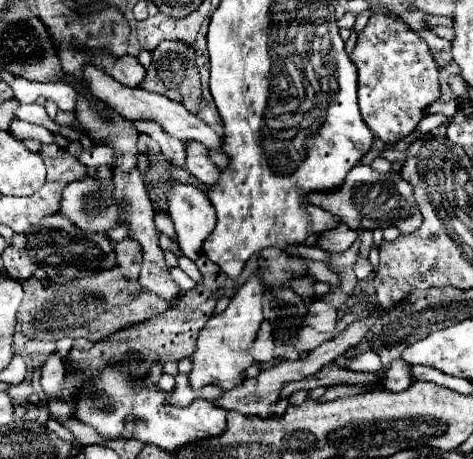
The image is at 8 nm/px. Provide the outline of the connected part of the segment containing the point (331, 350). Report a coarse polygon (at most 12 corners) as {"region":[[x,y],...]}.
{"region":[[380,318],[352,322],[306,358],[264,368],[214,406],[266,418],[280,390],[316,374],[364,340]]}

